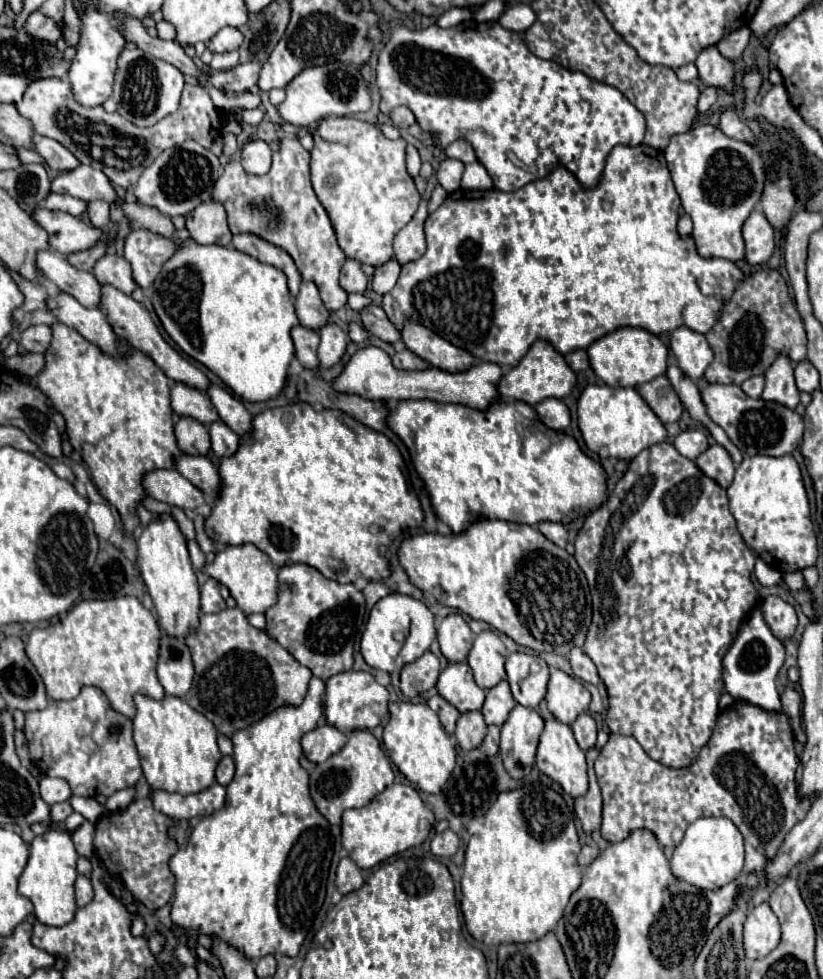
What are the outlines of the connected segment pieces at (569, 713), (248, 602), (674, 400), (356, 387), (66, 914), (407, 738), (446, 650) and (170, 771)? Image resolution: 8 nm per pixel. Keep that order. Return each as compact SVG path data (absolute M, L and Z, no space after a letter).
M553 670L547 684L545 702L557 720L573 724L581 712L589 710L591 694L581 682L577 682L577 678L565 674L563 670Z
M241 544L241 546L227 546L225 550L215 554L213 564L203 566L203 572L221 582L229 588L231 596L237 600L237 606L245 614L265 612L269 606L277 602L277 580L275 580L275 568L269 556L265 556L261 550L257 550L253 544Z
M659 376L659 378L655 378L651 382L643 382L635 388L663 424L679 420L679 416L683 412L683 404L681 404L679 396L675 394L667 376Z
M365 346L349 358L343 372L337 378L333 378L331 386L337 392L357 394L367 400L429 398L437 402L457 402L477 410L485 410L489 408L489 404L493 404L493 400L501 398L497 392L497 380L501 380L501 376L503 376L501 366L491 362L477 362L477 366L471 366L465 372L443 372L439 368L429 368L421 372L401 372L391 364L391 358L387 356L387 352L375 346Z
M49 830L43 836L37 836L31 842L29 862L19 878L19 894L27 896L33 902L33 914L41 924L47 926L65 926L73 920L77 912L75 904L75 878L77 878L77 852L73 840L63 830Z
M389 704L389 720L385 724L383 744L391 762L421 792L439 794L455 768L455 742L445 732L443 724L439 722L439 716L427 704Z
M449 614L437 628L437 640L443 656L449 662L463 662L473 646L475 634L461 614Z
M143 694L133 696L137 712L133 716L133 740L139 752L143 774L153 790L167 790L179 794L195 794L209 788L215 782L215 768L221 760L221 752L217 748L217 728L197 710L193 710L183 698L165 696L163 700L153 700Z

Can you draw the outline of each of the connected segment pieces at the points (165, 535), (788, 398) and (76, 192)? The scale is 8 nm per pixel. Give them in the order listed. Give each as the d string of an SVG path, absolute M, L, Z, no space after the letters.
M159 514L153 518L137 540L137 566L149 594L153 598L161 628L171 636L187 636L199 624L199 586L193 572L185 536L171 514Z
M779 356L773 366L765 372L765 388L761 394L763 400L777 402L785 408L797 408L799 390L793 378L793 364L787 356Z
M77 166L75 170L61 172L51 180L51 192L57 194L69 194L79 200L91 202L91 200L105 200L115 202L119 200L117 192L111 186L111 180L97 168L91 166Z

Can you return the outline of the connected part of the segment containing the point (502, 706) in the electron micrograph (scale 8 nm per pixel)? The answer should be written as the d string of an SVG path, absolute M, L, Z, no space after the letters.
M503 680L497 686L487 690L487 698L485 698L485 704L481 708L481 714L483 714L487 724L501 726L507 720L509 712L513 710L513 706L515 706L515 700L511 696L509 682Z

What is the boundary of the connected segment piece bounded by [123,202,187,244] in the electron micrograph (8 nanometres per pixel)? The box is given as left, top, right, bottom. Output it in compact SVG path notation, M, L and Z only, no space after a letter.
M123 202L123 210L125 210L125 216L131 220L131 228L147 228L165 238L171 238L175 244L181 244L187 238L187 230L177 230L171 224L171 218L163 216L157 208L141 206L139 202L137 204Z

